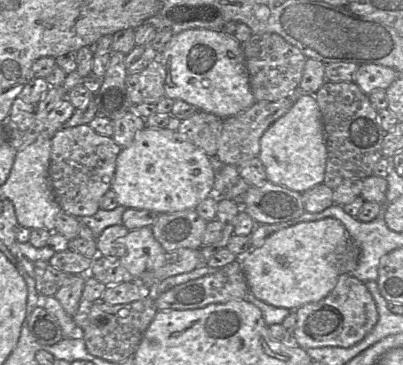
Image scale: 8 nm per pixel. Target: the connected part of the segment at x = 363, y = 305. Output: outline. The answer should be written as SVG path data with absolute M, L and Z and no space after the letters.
M342 273L333 290L318 302L295 310L296 325L292 341L304 348L342 347L359 343L378 321L376 303L365 283L348 273Z

